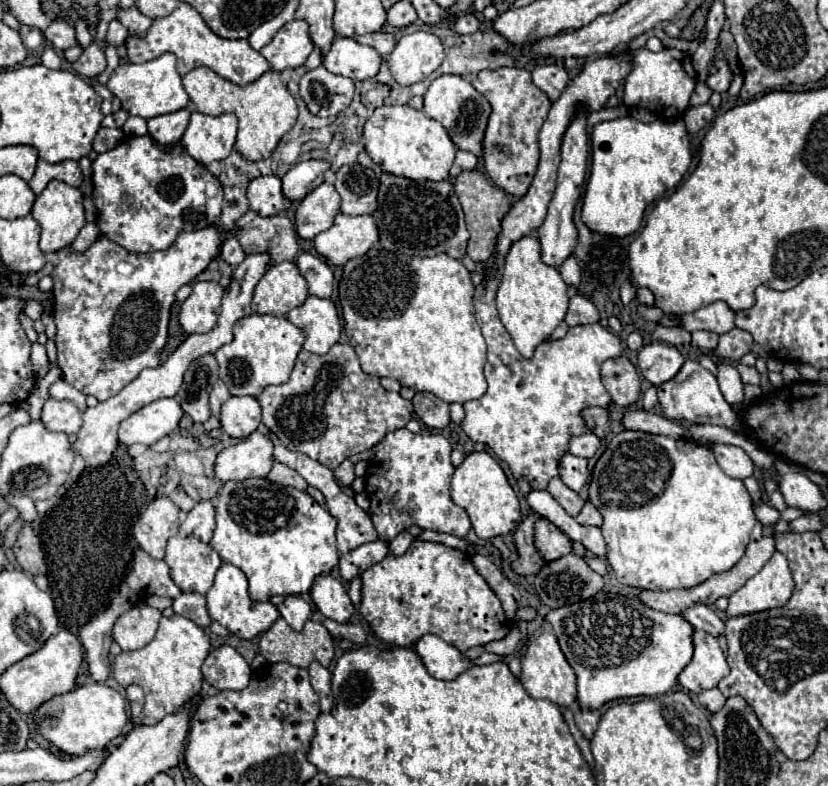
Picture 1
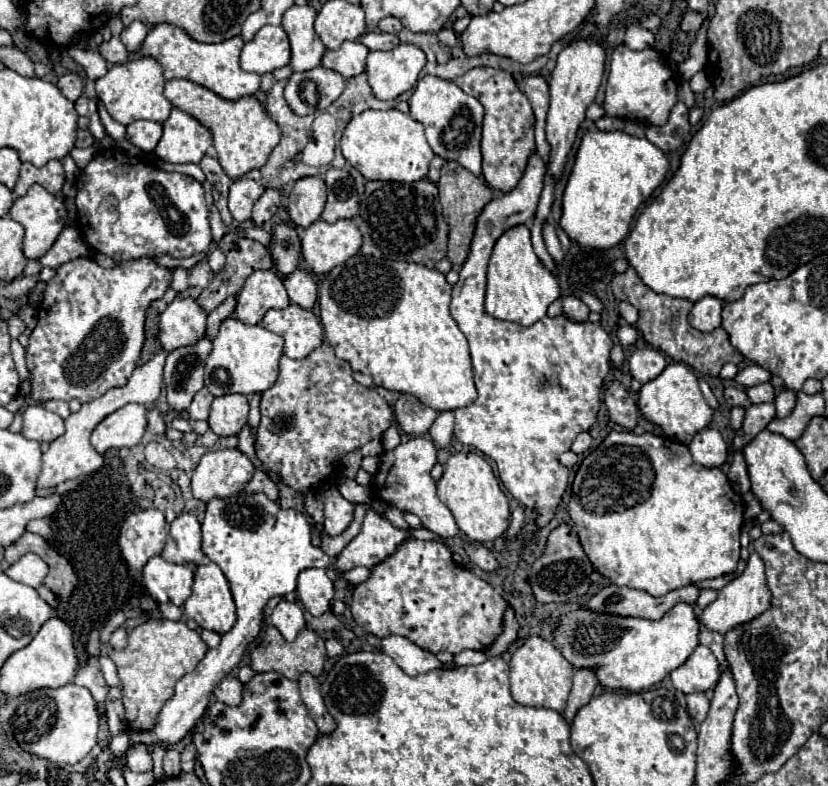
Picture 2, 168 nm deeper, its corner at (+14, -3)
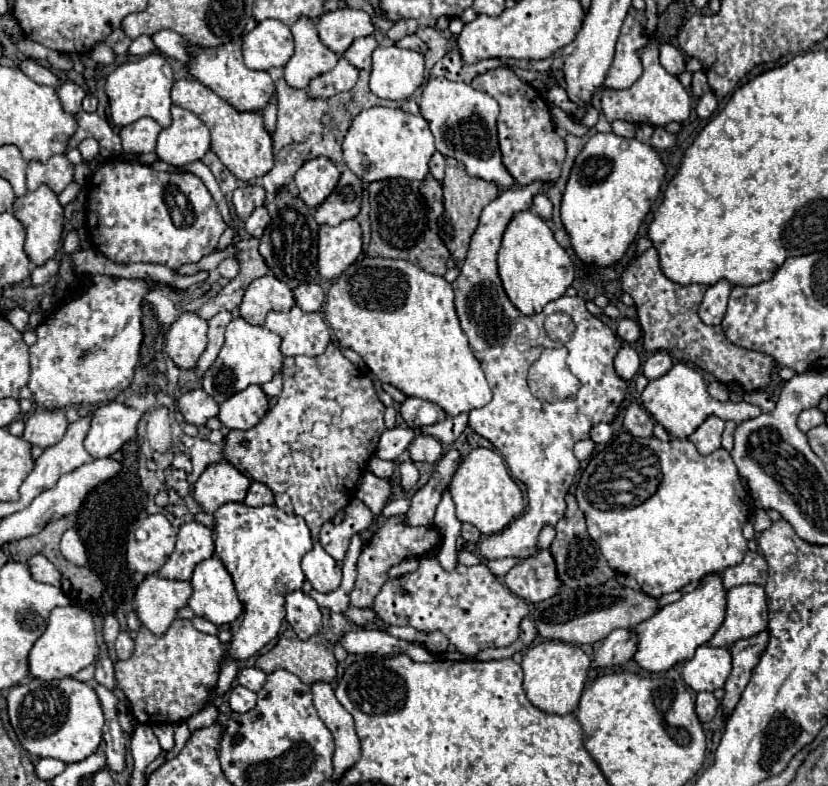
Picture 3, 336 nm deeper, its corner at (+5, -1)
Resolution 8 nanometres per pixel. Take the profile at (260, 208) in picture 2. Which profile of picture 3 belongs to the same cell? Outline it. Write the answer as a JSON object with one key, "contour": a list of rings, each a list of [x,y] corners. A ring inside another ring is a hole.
{"contour":[[[260,206],[260,208],[256,208],[256,210],[250,214],[250,218],[244,222],[244,230],[246,230],[250,236],[260,238],[268,222],[270,222],[270,216],[268,216],[268,212],[266,212],[266,206]]]}

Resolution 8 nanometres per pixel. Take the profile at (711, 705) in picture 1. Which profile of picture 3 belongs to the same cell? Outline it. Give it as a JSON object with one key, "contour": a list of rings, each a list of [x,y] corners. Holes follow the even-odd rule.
{"contour":[[[698,692],[696,714],[698,714],[698,718],[700,718],[702,724],[708,724],[714,718],[716,708],[718,708],[718,700],[714,698],[712,692]]]}

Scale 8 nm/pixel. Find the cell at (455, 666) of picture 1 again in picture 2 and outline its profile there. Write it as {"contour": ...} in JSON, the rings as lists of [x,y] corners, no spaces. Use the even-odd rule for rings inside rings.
{"contour":[[[387,636],[381,640],[381,650],[391,656],[399,668],[409,674],[409,676],[417,676],[417,674],[425,674],[429,670],[441,668],[443,664],[437,660],[437,656],[429,650],[423,650],[421,646],[417,646],[415,642],[411,642],[405,636]]]}

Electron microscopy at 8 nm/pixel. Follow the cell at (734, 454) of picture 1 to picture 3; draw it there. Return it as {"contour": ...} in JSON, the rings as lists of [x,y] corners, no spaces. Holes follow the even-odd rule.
{"contour":[[[708,416],[690,436],[694,446],[698,448],[700,454],[712,454],[714,450],[720,448],[720,438],[724,430],[724,420],[718,416]]]}

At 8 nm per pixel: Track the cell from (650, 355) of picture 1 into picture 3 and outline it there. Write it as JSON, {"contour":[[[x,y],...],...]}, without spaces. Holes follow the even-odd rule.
{"contour":[[[656,352],[652,354],[644,366],[642,366],[642,374],[648,378],[648,380],[656,380],[660,376],[664,376],[668,370],[672,368],[672,358],[668,352]]]}

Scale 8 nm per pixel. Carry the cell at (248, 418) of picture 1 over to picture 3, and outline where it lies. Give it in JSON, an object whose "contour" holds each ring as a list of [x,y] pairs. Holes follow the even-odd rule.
{"contour":[[[252,384],[250,388],[246,388],[246,392],[238,392],[230,400],[222,402],[218,418],[230,430],[250,430],[262,420],[266,412],[268,398],[260,386]]]}

